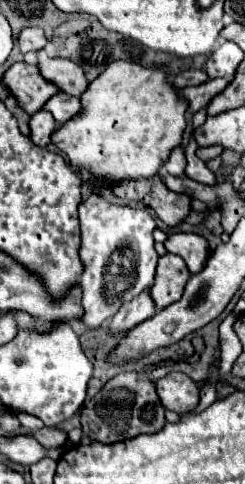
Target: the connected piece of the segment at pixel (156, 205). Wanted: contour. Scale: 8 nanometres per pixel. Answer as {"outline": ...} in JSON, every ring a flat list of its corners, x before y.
{"outline":[[160,177,122,181,114,187,114,193,124,201,140,201,150,207,166,225,174,227,186,221,190,211,190,197,170,191]]}

